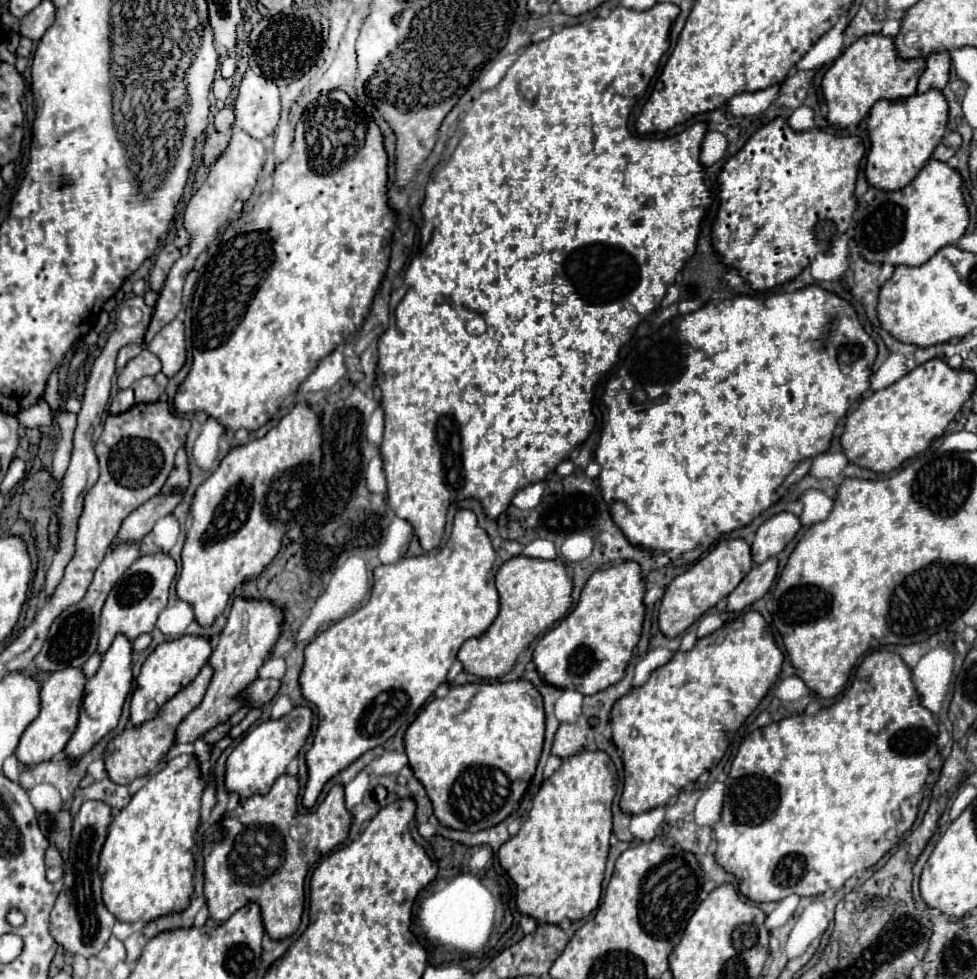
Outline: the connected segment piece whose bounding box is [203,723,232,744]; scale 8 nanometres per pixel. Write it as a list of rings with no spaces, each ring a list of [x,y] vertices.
[[[229,723],[220,724],[204,734],[203,740],[207,743],[214,744],[222,738],[226,737],[228,731],[230,731],[231,728],[232,726]]]

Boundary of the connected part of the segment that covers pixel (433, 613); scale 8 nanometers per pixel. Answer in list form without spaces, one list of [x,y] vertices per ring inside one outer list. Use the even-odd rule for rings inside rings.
[[[462,509],[456,513],[454,517],[454,525],[452,525],[452,533],[450,533],[450,539],[446,543],[444,549],[440,549],[436,555],[424,555],[424,557],[406,557],[406,559],[400,559],[392,565],[380,565],[374,569],[374,585],[372,585],[372,593],[370,593],[370,599],[364,607],[348,613],[346,617],[342,617],[340,621],[332,623],[330,627],[326,627],[324,631],[320,631],[316,635],[314,641],[310,641],[306,647],[304,647],[304,665],[302,665],[302,671],[300,671],[300,689],[302,689],[302,697],[316,707],[318,711],[318,727],[316,727],[316,735],[314,735],[314,743],[310,747],[310,751],[306,753],[306,767],[308,767],[308,783],[306,783],[306,789],[304,789],[304,797],[302,797],[302,805],[306,809],[310,809],[322,787],[334,777],[338,775],[342,769],[346,769],[350,763],[354,763],[360,755],[364,755],[366,751],[378,747],[378,745],[384,745],[396,731],[398,727],[404,723],[404,721],[410,721],[414,719],[416,711],[432,697],[432,693],[436,691],[436,687],[440,683],[444,683],[446,679],[446,673],[450,669],[450,665],[454,663],[456,659],[456,653],[460,649],[460,645],[470,639],[470,637],[476,637],[480,633],[484,633],[492,621],[496,619],[498,615],[498,591],[496,591],[496,585],[494,585],[494,575],[496,575],[496,553],[492,549],[492,543],[490,543],[490,537],[486,535],[486,531],[482,531],[476,523],[476,515],[468,509]]]

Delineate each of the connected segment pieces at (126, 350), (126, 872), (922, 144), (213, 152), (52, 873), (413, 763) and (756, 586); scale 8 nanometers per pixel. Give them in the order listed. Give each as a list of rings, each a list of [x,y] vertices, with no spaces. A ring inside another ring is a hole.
[[[130,343],[130,345],[122,347],[122,349],[120,349],[120,355],[118,355],[118,363],[116,363],[116,365],[118,365],[118,371],[128,363],[128,359],[136,357],[142,349],[144,349],[142,343]]]
[[[178,755],[176,761],[168,761],[166,769],[152,775],[148,783],[130,799],[130,803],[108,825],[108,835],[100,851],[98,871],[102,875],[102,899],[106,909],[122,923],[154,921],[158,917],[184,911],[190,905],[194,893],[194,833],[200,819],[202,779],[198,761],[194,755]]]
[[[930,89],[902,101],[878,101],[868,113],[870,151],[866,155],[866,181],[882,191],[906,187],[930,159],[934,147],[942,141],[948,123],[948,103],[940,91]]]
[[[224,107],[222,111],[216,111],[216,115],[212,115],[204,147],[200,149],[202,165],[210,167],[212,163],[216,163],[216,159],[220,159],[220,155],[224,155],[232,139],[232,129],[234,129],[234,111],[230,107]]]
[[[56,847],[46,849],[46,879],[50,883],[58,883],[64,875],[64,861],[60,857],[60,851]]]
[[[530,681],[510,683],[468,683],[452,687],[446,699],[432,699],[404,733],[408,765],[424,785],[436,819],[458,831],[482,831],[512,815],[534,777],[544,743],[544,705]]]
[[[768,559],[762,565],[752,567],[752,571],[740,581],[740,585],[728,595],[728,611],[742,611],[750,607],[754,601],[762,599],[766,591],[772,587],[778,573],[778,561]]]

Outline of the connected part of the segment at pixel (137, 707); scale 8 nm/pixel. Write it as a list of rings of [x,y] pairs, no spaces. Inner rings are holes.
[[[192,635],[158,645],[148,655],[148,659],[144,661],[144,665],[140,669],[140,675],[136,677],[136,689],[134,689],[132,701],[130,701],[130,723],[134,727],[140,727],[144,721],[152,719],[156,715],[156,711],[168,699],[172,699],[180,689],[184,689],[186,685],[192,683],[192,679],[208,663],[210,653],[212,653],[210,641],[204,637],[192,637]]]

